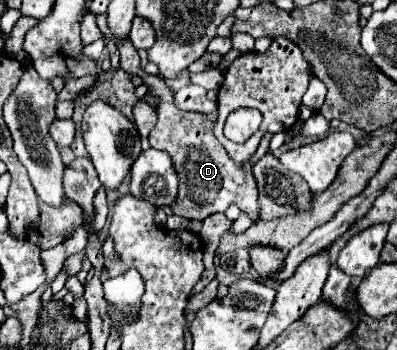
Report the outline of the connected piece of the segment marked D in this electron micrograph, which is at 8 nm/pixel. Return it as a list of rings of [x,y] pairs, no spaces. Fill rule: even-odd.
[[[97,16],[99,30],[117,46],[121,54],[121,68],[127,72],[133,72],[143,78],[145,84],[149,84],[149,94],[155,94],[161,98],[161,104],[157,106],[159,122],[149,134],[149,144],[157,150],[165,150],[179,174],[179,198],[171,206],[173,214],[183,216],[187,220],[205,220],[209,214],[215,212],[215,206],[231,206],[237,204],[241,212],[245,212],[253,222],[259,222],[259,202],[257,202],[257,184],[253,178],[253,172],[247,170],[249,164],[241,166],[229,158],[221,142],[213,136],[213,124],[217,120],[217,112],[211,114],[199,114],[199,112],[183,112],[175,108],[173,104],[173,92],[163,84],[161,76],[149,76],[139,68],[139,56],[133,48],[131,40],[113,40],[113,32],[109,32],[107,16]]]

